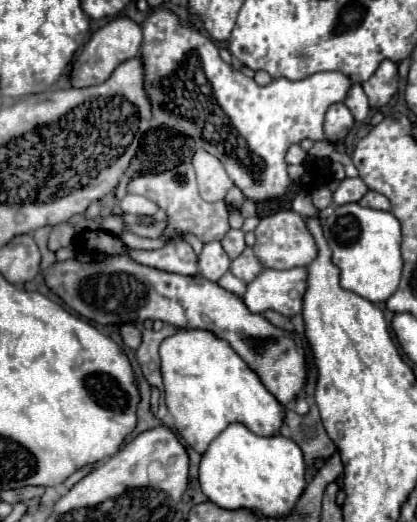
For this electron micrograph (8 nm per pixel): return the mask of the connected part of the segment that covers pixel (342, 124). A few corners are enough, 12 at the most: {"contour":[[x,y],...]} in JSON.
{"contour":[[345,103],[325,113],[325,139],[339,143],[353,127]]}

